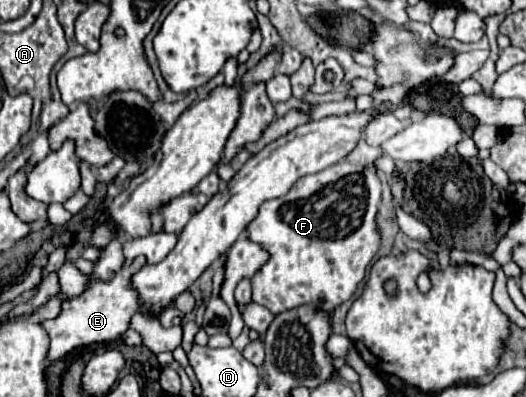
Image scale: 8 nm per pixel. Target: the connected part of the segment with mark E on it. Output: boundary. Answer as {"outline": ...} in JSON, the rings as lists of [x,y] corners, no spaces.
{"outline":[[[137,256],[131,266],[121,268],[121,272],[111,280],[111,282],[95,282],[87,294],[81,294],[79,298],[73,298],[71,302],[63,304],[63,310],[59,318],[45,322],[45,330],[51,336],[51,346],[49,346],[49,360],[59,360],[67,352],[79,348],[79,346],[89,346],[95,342],[111,342],[117,340],[123,332],[129,330],[131,316],[139,312],[141,302],[139,302],[139,292],[131,286],[131,276],[141,270],[147,264],[145,256]]]}

